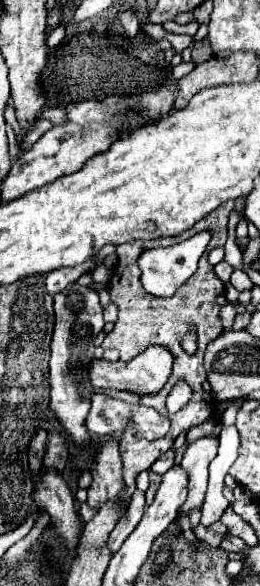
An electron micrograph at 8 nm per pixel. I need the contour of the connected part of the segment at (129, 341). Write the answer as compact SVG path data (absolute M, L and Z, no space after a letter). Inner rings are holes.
M125 242L125 244L117 246L119 260L113 268L113 276L107 284L107 290L111 294L111 302L117 304L117 308L119 308L119 316L117 316L115 328L105 336L101 346L103 348L117 348L121 354L121 360L131 360L139 352L143 352L145 348L149 348L153 344L159 344L159 346L165 346L171 350L171 354L175 356L175 366L173 366L173 374L171 374L169 382L163 386L161 392L151 394L151 396L141 396L143 406L151 406L151 408L159 410L159 414L167 416L165 398L179 380L185 380L195 392L203 390L201 384L207 378L205 366L203 366L205 348L211 340L215 340L223 332L223 326L219 322L219 306L227 302L225 286L217 278L217 274L213 272L213 266L207 260L199 260L197 272L183 286L179 286L173 296L157 298L157 296L145 292L145 288L139 282L139 268L137 268L139 252L143 252L143 250L137 250L135 242ZM191 326L197 328L199 346L197 346L195 354L187 354L181 346L181 340L191 330Z

